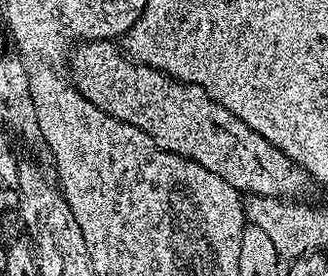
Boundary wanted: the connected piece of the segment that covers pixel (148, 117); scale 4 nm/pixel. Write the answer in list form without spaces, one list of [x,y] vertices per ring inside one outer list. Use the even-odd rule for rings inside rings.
[[[102,38],[78,43],[72,49],[67,60],[67,72],[79,94],[83,94],[83,98],[87,98],[96,108],[109,116],[114,116],[116,120],[145,130],[154,144],[158,144],[163,150],[193,160],[199,166],[203,166],[203,170],[211,170],[211,174],[223,178],[223,182],[227,182],[243,194],[278,198],[304,197],[301,195],[311,186],[305,171],[294,160],[287,158],[283,150],[271,146],[271,142],[267,142],[263,134],[251,130],[251,126],[247,126],[243,118],[231,114],[231,110],[219,103],[206,88],[198,84],[187,84],[184,80],[176,80],[174,76],[160,72],[149,64],[140,63],[126,55],[122,49],[121,53],[113,44],[116,43],[112,39]]]

